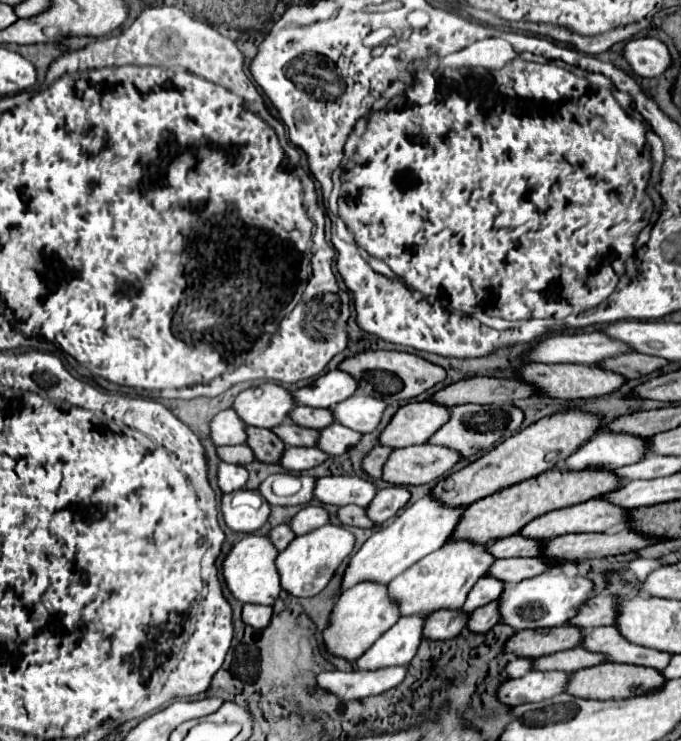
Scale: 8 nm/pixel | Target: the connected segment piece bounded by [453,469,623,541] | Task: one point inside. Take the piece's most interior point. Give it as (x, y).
(502, 514)

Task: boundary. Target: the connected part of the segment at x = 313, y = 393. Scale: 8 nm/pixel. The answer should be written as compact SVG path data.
M335 369L321 375L313 385L293 391L293 397L297 397L299 405L333 409L337 403L355 395L357 389L359 389L359 383L349 373Z

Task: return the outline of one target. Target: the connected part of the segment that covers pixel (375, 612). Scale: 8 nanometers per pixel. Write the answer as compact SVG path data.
M371 581L357 583L353 589L347 589L331 613L331 625L323 631L325 645L333 655L345 659L359 659L379 637L389 629L401 615L399 603L389 595L387 585L373 585Z

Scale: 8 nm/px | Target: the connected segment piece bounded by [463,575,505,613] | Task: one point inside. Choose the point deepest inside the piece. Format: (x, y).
(489, 588)

